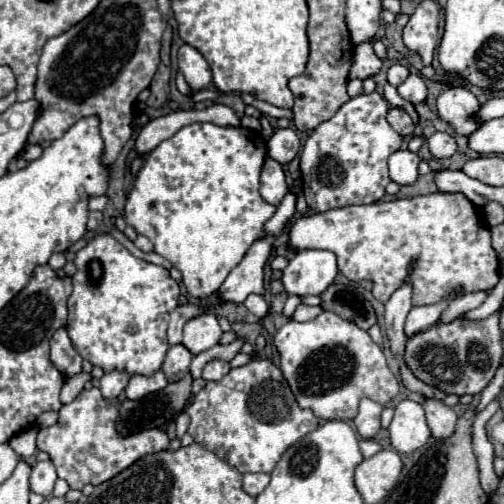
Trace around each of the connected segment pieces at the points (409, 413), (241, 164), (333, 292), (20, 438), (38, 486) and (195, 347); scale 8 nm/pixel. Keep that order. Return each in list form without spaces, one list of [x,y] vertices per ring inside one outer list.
[[[402,400],[394,410],[394,418],[388,432],[390,442],[398,452],[410,454],[424,446],[430,438],[430,428],[426,424],[422,404],[414,400]]]
[[[196,122],[178,130],[172,138],[158,144],[148,156],[142,170],[136,176],[134,188],[124,206],[126,224],[152,240],[154,252],[166,258],[182,272],[182,282],[190,296],[208,298],[226,280],[230,270],[240,264],[244,252],[258,240],[264,230],[264,222],[276,212],[272,204],[266,204],[258,192],[258,178],[266,158],[266,140],[248,128],[222,128],[210,122]]]
[[[332,284],[322,294],[322,310],[330,310],[338,314],[340,318],[346,318],[360,326],[362,330],[368,330],[376,324],[376,314],[372,304],[356,290],[356,286],[344,286],[344,284]]]
[[[30,428],[30,430],[24,430],[20,434],[16,434],[14,438],[10,438],[10,446],[12,450],[22,456],[22,458],[28,458],[32,454],[36,454],[36,434],[38,434],[38,428]]]
[[[50,460],[38,462],[32,468],[32,474],[30,474],[30,490],[36,492],[36,494],[42,494],[42,496],[50,496],[56,478],[58,476],[56,476],[54,464]]]
[[[200,314],[194,316],[184,324],[184,338],[182,344],[192,352],[200,354],[218,344],[222,336],[222,328],[214,314]]]

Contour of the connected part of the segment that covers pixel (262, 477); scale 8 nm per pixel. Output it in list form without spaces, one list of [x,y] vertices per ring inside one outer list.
[[[244,474],[244,492],[258,496],[270,482],[270,474]]]

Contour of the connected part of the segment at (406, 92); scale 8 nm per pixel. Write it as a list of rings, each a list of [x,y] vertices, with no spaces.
[[[412,72],[400,86],[398,86],[398,94],[412,102],[412,104],[422,104],[426,102],[426,96],[428,96],[428,90],[426,90],[426,84],[424,84],[424,78],[418,74],[418,72]]]

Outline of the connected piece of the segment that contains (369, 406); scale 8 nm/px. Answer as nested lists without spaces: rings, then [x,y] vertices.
[[[362,398],[360,412],[354,418],[354,426],[362,438],[374,438],[380,430],[380,412],[382,406],[370,398]]]

